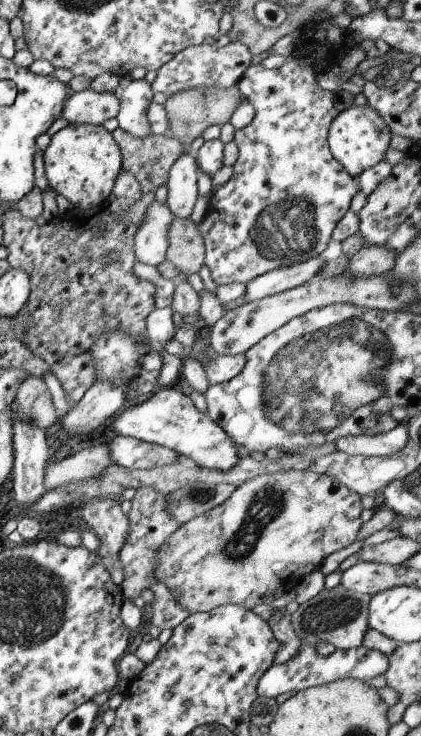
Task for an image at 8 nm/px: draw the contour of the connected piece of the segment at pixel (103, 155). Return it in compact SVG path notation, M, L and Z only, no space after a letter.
M69 123L50 136L43 152L44 177L54 194L61 194L77 209L100 205L109 195L122 166L120 150L101 125Z

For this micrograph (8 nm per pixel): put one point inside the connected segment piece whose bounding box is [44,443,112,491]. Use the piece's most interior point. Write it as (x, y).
(85, 464)

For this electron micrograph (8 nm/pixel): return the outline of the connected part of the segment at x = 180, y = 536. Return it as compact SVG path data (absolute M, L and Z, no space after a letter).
M291 469L288 471L280 471L268 475L259 475L252 479L242 482L235 490L221 503L214 506L211 510L188 520L183 523L170 537L159 547L156 552L156 567L154 575L159 583L163 583L175 596L173 600L180 604L182 609L188 610L191 613L207 612L213 610L219 605L243 605L246 609L253 608L254 604L260 604L260 598L263 594L274 592L276 588L282 587L291 589L305 574L318 569L321 561L331 552L341 550L348 544L351 544L357 536L357 530L361 526L359 513L361 512L360 495L342 485L338 480L327 475L318 475L313 471L296 471Z

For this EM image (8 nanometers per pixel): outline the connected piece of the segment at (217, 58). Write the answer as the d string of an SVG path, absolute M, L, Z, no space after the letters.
M229 41L218 48L208 44L186 46L156 70L156 76L150 87L153 93L161 92L166 97L187 89L205 89L215 86L219 89L228 89L242 77L245 69L250 65L250 56L248 48L237 41Z

